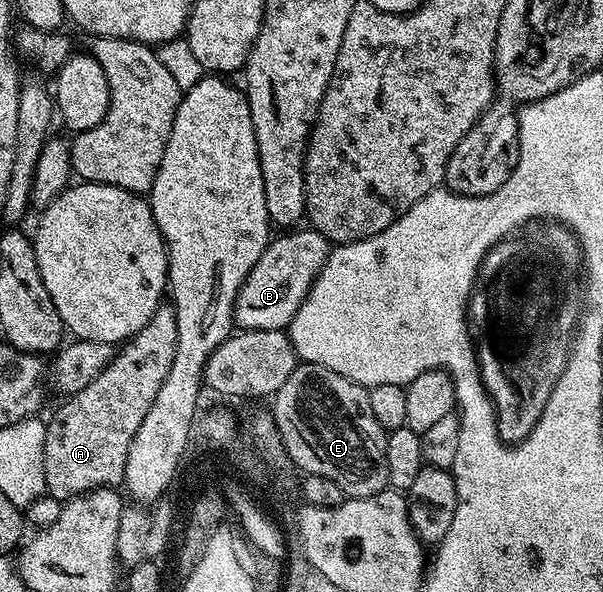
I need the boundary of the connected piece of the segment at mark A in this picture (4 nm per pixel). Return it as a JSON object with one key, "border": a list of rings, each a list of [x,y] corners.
{"border":[[[163,304],[157,312],[132,337],[121,343],[114,358],[96,376],[90,384],[80,392],[69,395],[66,402],[46,422],[44,440],[44,478],[46,491],[53,498],[69,501],[78,494],[102,486],[111,488],[123,483],[124,468],[127,466],[128,449],[132,440],[144,424],[144,416],[148,416],[148,408],[152,408],[152,400],[156,400],[156,392],[160,392],[160,384],[168,377],[172,368],[172,360],[176,356],[176,312],[173,305]]]}

